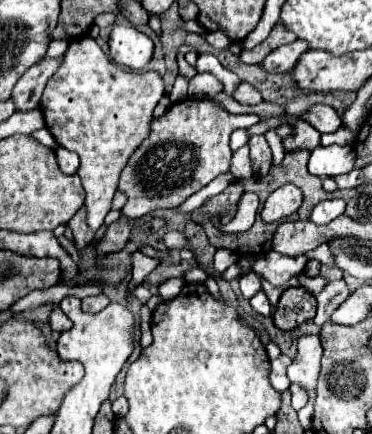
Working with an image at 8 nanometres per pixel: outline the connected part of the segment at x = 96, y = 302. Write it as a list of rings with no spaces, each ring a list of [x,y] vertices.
[[[105,294],[88,296],[88,298],[82,298],[82,310],[96,314],[96,312],[100,312],[100,310],[105,308],[109,303],[110,300]]]

